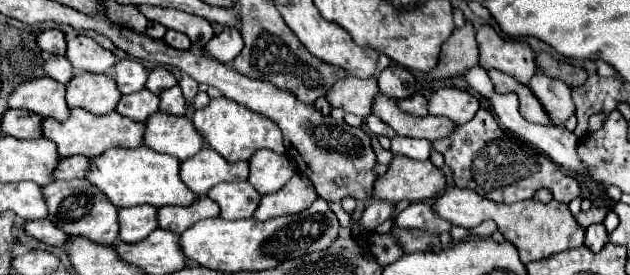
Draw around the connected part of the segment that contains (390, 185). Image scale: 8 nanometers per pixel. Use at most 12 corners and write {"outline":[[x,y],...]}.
{"outline":[[394,157],[374,201],[430,201],[446,179],[430,161]]}

